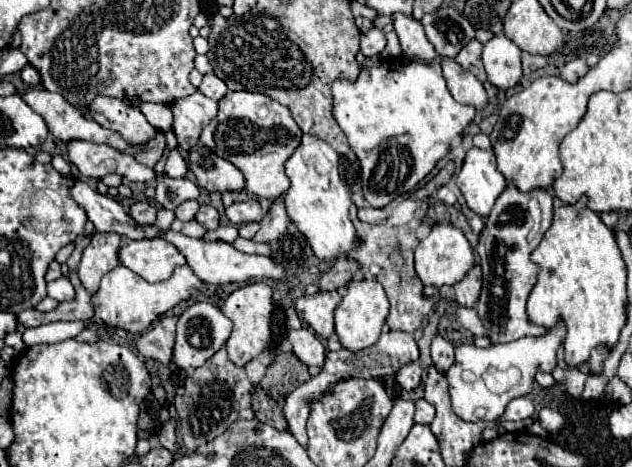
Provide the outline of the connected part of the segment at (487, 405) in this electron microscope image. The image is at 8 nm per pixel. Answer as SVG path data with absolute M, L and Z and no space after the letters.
M555 328L555 332L547 332L541 338L523 338L509 344L491 344L489 348L477 348L473 344L457 346L455 362L445 374L449 382L453 412L465 422L501 418L505 406L513 398L529 394L537 368L543 372L551 372L555 368L557 364L555 354L561 342L563 328Z

